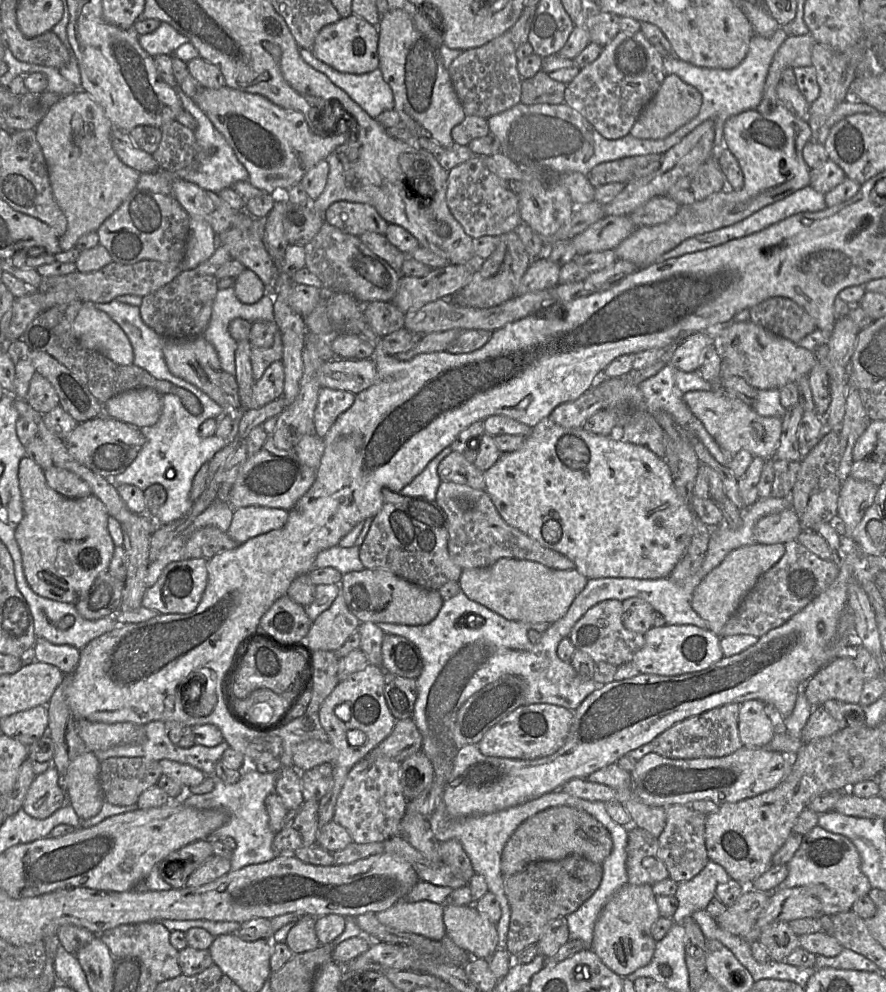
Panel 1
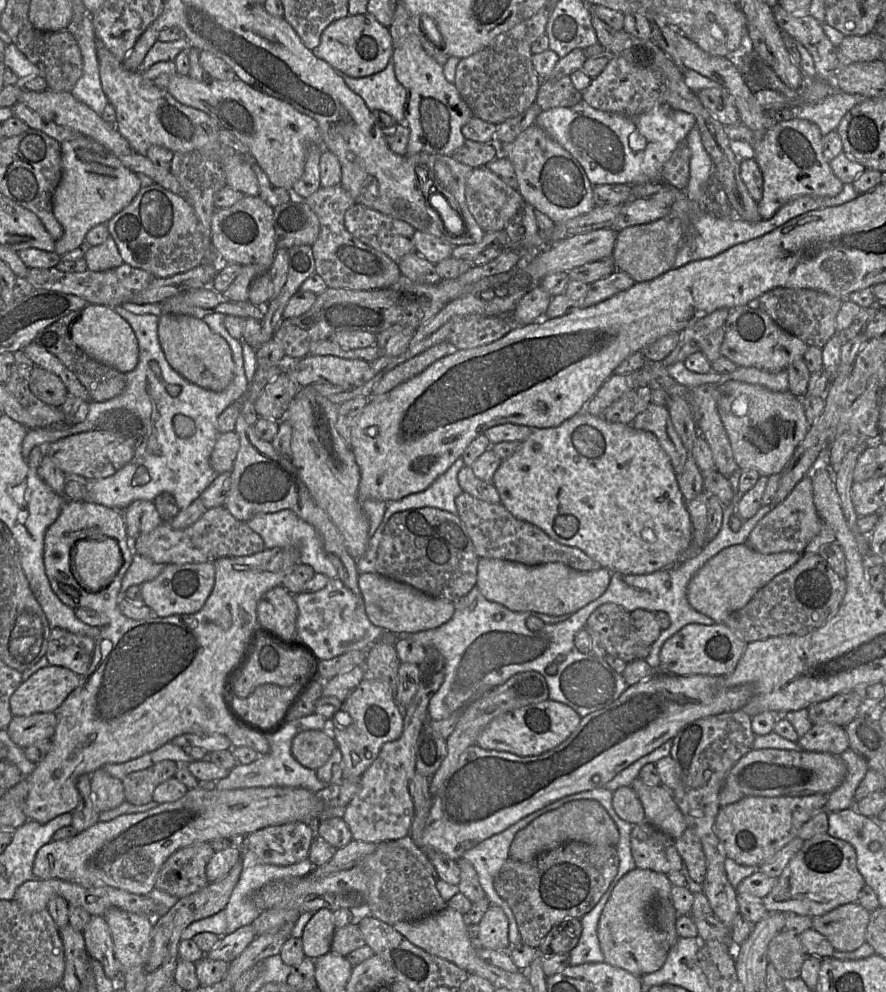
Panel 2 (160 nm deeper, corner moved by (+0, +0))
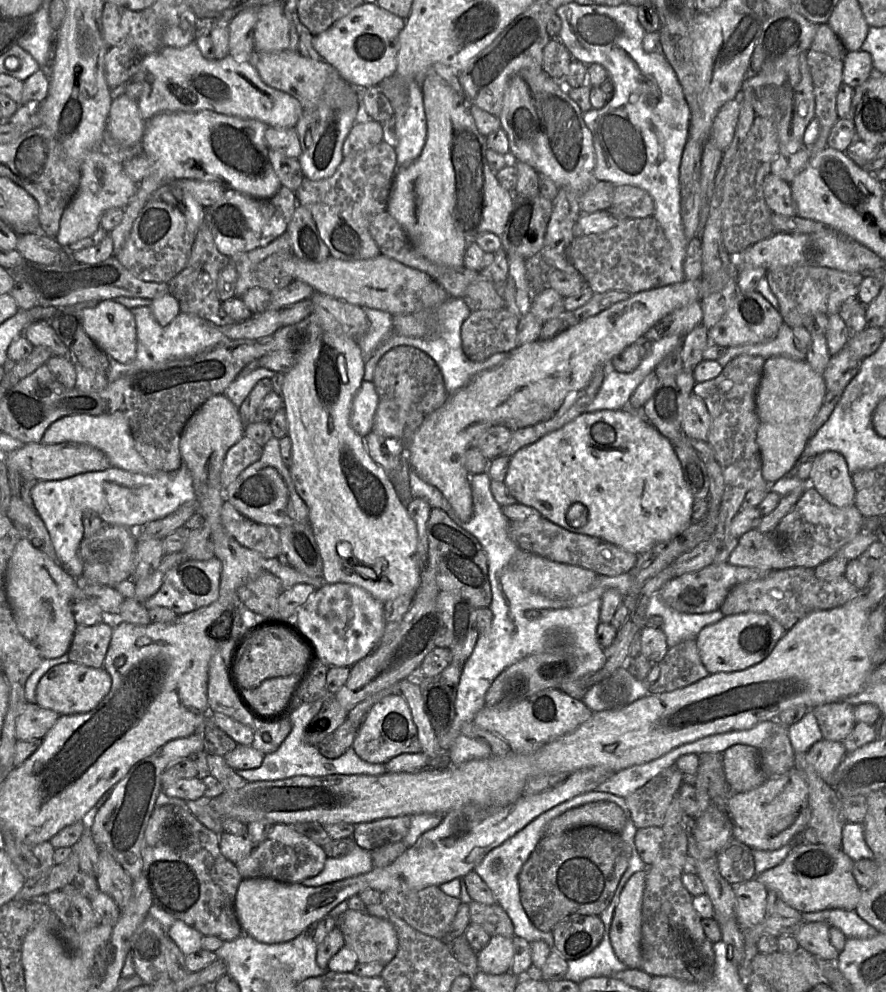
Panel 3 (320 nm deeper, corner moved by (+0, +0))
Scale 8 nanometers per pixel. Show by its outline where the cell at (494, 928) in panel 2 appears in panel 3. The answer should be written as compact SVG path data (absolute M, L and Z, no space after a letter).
M492 936L488 944L477 953L480 971L493 975L510 972L514 946L513 938Z

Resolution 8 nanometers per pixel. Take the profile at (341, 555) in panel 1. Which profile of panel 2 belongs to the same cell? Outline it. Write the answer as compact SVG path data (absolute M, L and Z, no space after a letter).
M281 510L275 513L257 514L246 523L261 536L266 549L280 548L291 556L291 569L293 565L303 563L311 566L316 573L324 574L329 579L337 577L337 569L328 559L318 532L292 511Z

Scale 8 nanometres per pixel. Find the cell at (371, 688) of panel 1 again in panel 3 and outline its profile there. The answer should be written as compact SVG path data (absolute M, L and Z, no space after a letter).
M391 693L374 704L359 726L351 748L361 759L375 764L385 764L401 754L421 752L417 727L405 698Z

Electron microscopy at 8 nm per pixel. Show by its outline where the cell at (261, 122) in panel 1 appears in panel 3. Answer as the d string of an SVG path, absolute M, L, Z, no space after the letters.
M195 40L185 47L165 46L145 56L139 62L131 80L138 80L144 85L144 94L137 103L145 120L164 112L210 110L228 116L259 120L269 127L292 128L305 111L296 98L267 85L250 61L239 62L230 55L222 59L206 59L195 44Z

